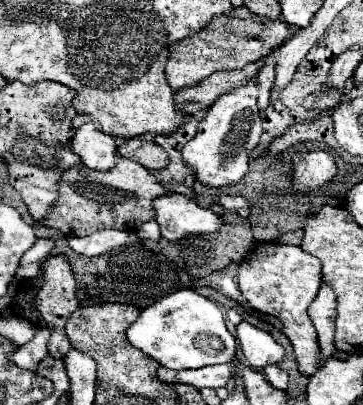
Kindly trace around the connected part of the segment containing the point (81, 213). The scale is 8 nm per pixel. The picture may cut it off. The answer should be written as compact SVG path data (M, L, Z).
M117 158L115 166L105 172L89 170L77 164L65 170L57 182L59 198L47 218L39 224L55 228L65 236L89 236L101 228L135 232L143 222L153 220L151 200L167 194L163 184L159 184L141 164L129 158Z

